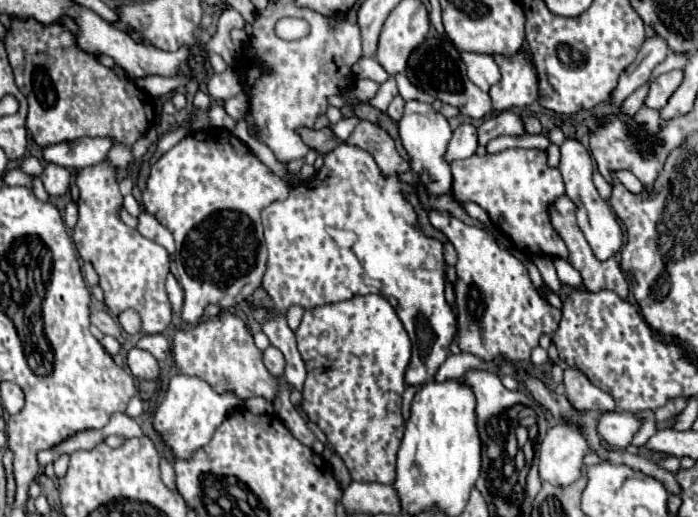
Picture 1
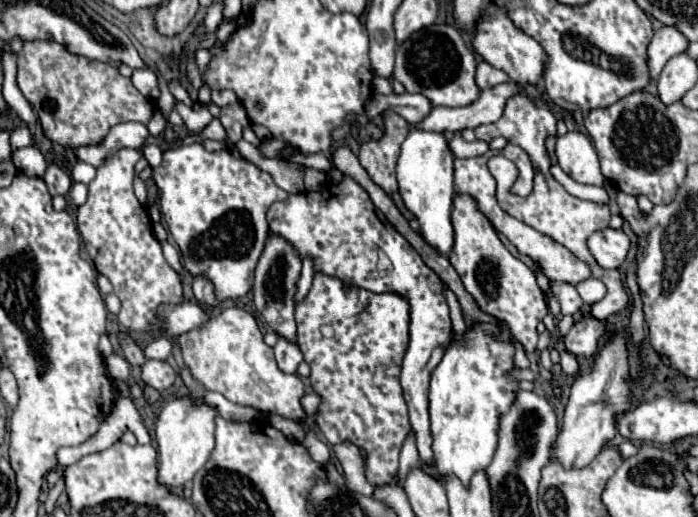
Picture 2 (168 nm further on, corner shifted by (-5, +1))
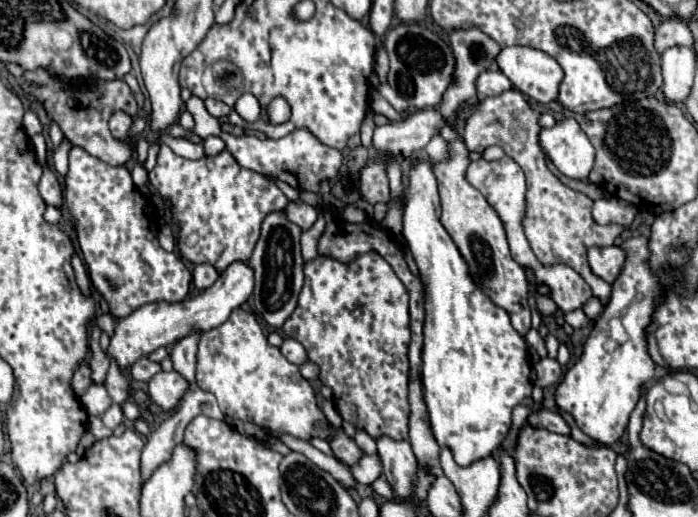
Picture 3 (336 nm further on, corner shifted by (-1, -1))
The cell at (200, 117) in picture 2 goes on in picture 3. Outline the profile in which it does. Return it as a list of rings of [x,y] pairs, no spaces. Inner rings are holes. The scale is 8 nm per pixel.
[[[209,136],[209,138],[203,142],[203,148],[205,148],[205,154],[207,154],[207,156],[215,156],[215,154],[219,154],[219,152],[225,148],[225,142],[223,142],[219,136]]]

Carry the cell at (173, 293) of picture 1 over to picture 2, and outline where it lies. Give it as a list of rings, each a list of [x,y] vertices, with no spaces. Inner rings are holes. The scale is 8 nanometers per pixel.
[[[169,242],[163,244],[163,254],[165,254],[165,260],[169,262],[169,266],[171,266],[179,276],[183,276],[183,266],[181,266],[181,262],[179,262],[179,254],[177,254],[177,250],[175,250]]]

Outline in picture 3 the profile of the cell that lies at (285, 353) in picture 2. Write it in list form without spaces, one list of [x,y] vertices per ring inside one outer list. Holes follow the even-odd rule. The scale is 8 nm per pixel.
[[[285,338],[283,346],[281,346],[281,352],[283,352],[283,356],[289,362],[293,362],[297,366],[301,366],[301,364],[307,362],[307,350],[297,340],[293,340],[293,338]]]

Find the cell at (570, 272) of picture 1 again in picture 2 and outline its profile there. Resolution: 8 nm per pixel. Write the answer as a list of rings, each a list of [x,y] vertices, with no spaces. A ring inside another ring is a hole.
[[[587,278],[587,280],[579,282],[575,288],[577,288],[579,296],[583,298],[583,302],[587,302],[587,304],[599,302],[605,296],[605,286],[601,282],[597,282],[597,278]]]

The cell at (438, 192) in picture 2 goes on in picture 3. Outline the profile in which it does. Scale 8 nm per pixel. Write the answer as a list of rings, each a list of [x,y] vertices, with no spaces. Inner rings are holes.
[[[419,152],[413,156],[417,164],[409,172],[409,186],[405,190],[405,216],[403,236],[413,252],[419,268],[419,278],[425,288],[425,324],[423,324],[423,354],[421,354],[421,382],[425,392],[425,404],[429,412],[429,424],[439,446],[447,446],[453,458],[461,466],[493,454],[511,428],[511,412],[515,406],[533,406],[531,398],[531,360],[527,358],[525,338],[511,326],[509,314],[495,306],[489,296],[473,282],[467,262],[459,254],[455,242],[441,226],[441,204],[437,192],[437,180],[431,170],[429,158]]]

